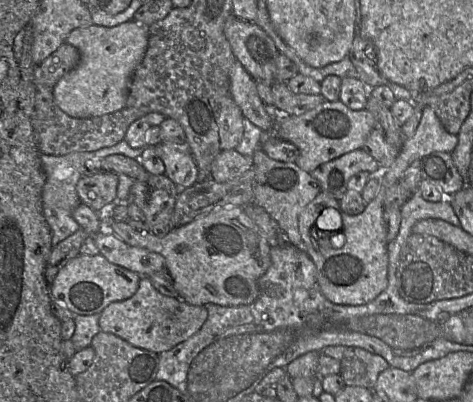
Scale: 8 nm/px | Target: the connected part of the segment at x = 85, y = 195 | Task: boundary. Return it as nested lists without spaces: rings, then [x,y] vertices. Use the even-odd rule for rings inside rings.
[[[113,171],[82,176],[76,190],[81,202],[96,212],[106,212],[117,202],[118,174]]]

